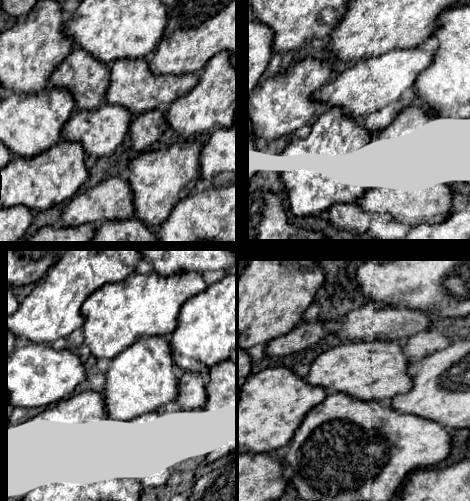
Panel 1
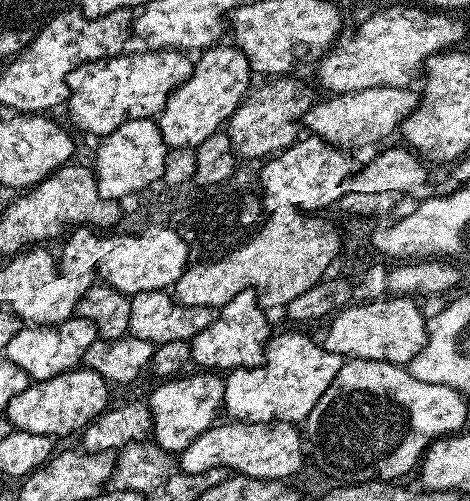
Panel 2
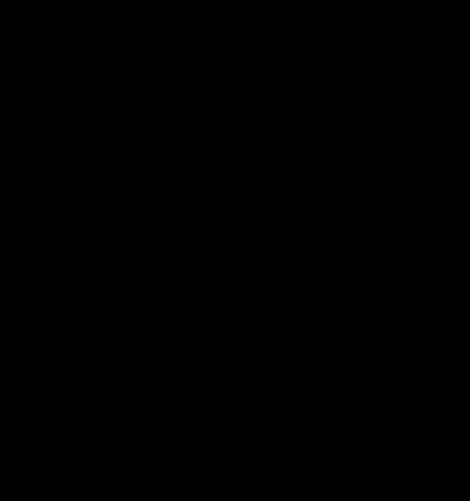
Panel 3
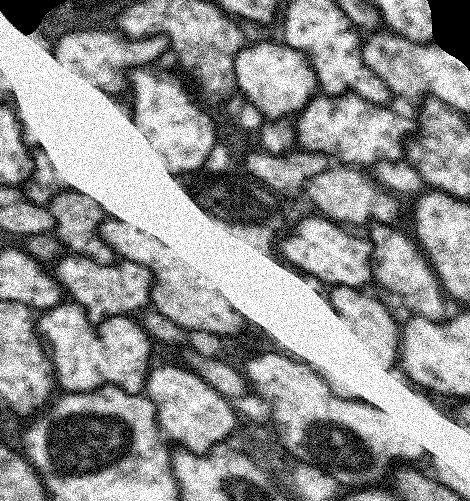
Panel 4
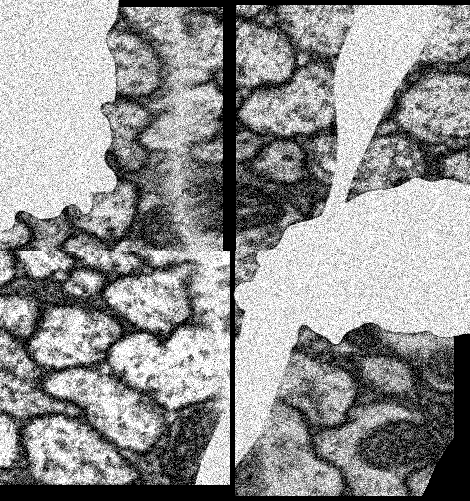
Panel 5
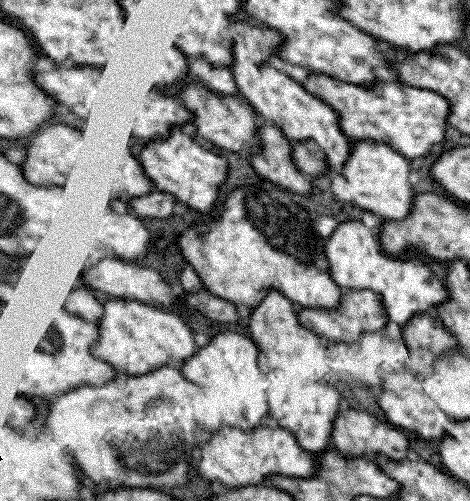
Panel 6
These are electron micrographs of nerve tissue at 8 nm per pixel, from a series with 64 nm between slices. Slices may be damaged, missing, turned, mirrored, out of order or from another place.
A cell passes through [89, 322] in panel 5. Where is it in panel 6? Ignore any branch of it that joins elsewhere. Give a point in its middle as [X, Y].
[307, 410]

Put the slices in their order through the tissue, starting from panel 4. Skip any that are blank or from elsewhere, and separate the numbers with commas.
4, 6, 1, 2, 5

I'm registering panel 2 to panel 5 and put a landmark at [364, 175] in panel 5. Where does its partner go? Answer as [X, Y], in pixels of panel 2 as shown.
[277, 126]

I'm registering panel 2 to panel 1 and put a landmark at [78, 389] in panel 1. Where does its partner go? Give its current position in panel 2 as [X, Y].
[58, 170]

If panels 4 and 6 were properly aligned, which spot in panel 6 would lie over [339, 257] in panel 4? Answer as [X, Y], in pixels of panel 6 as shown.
[185, 167]

